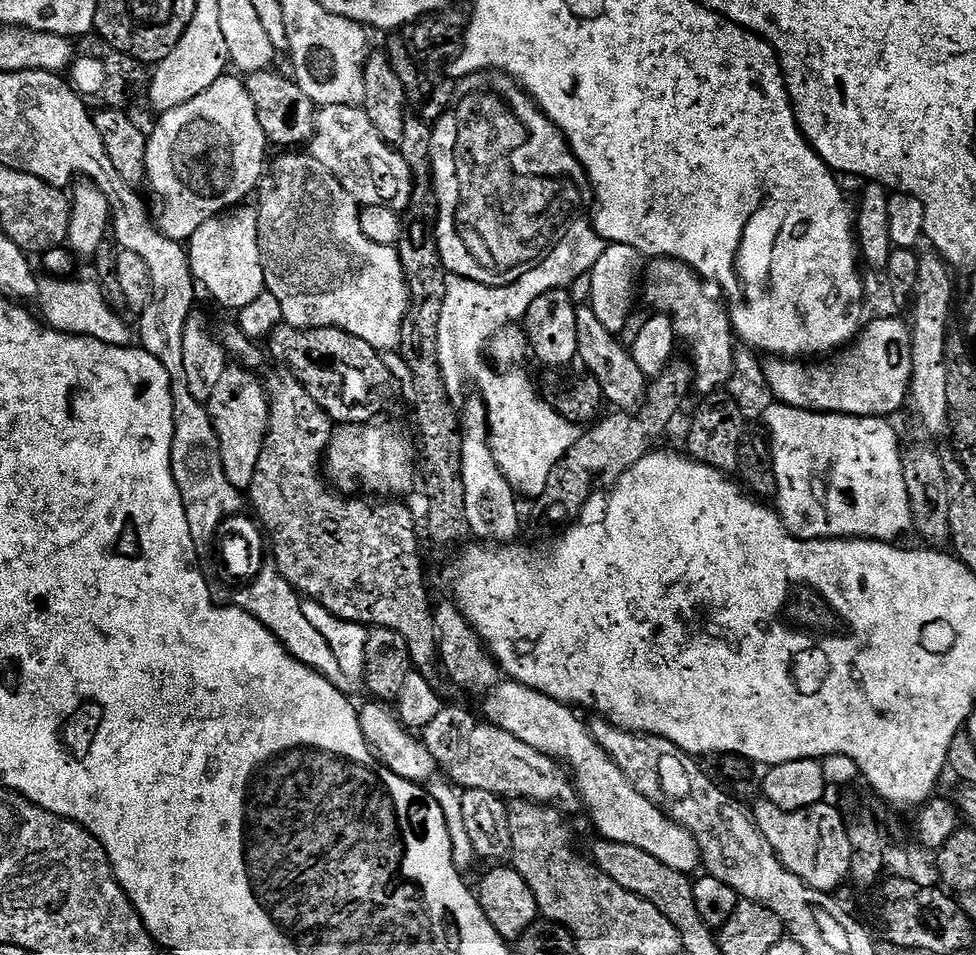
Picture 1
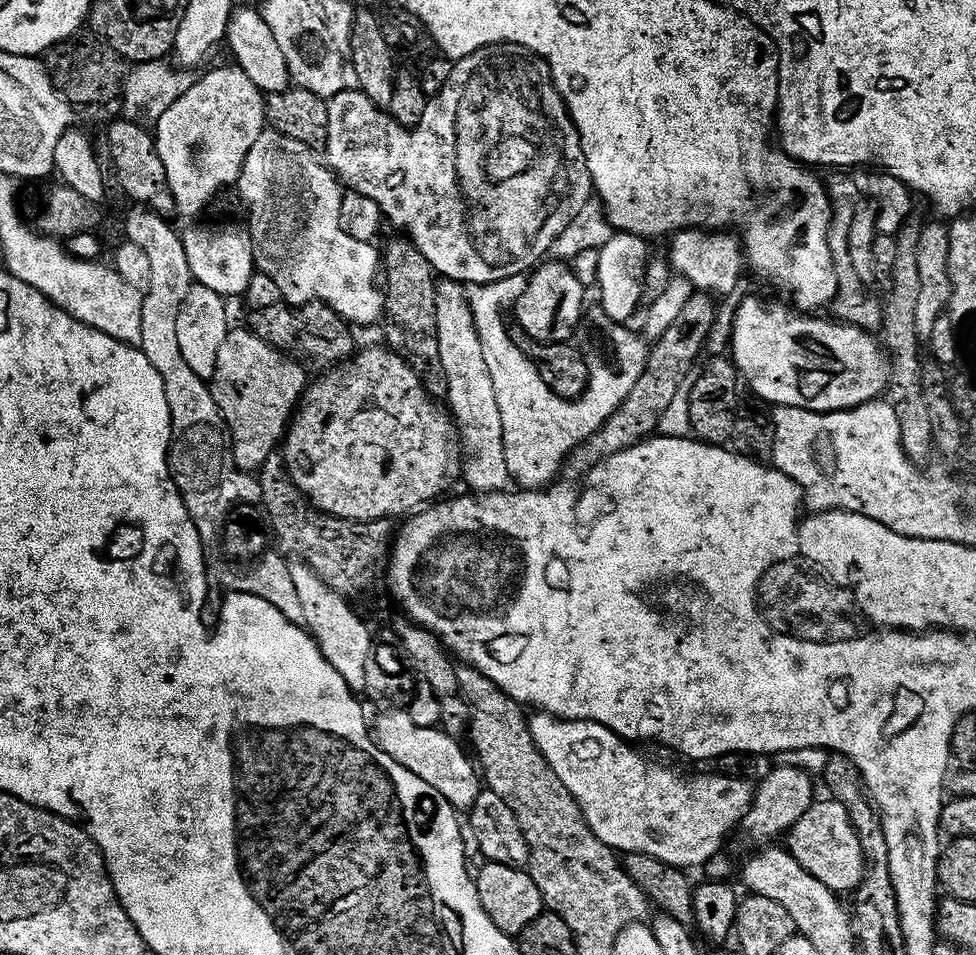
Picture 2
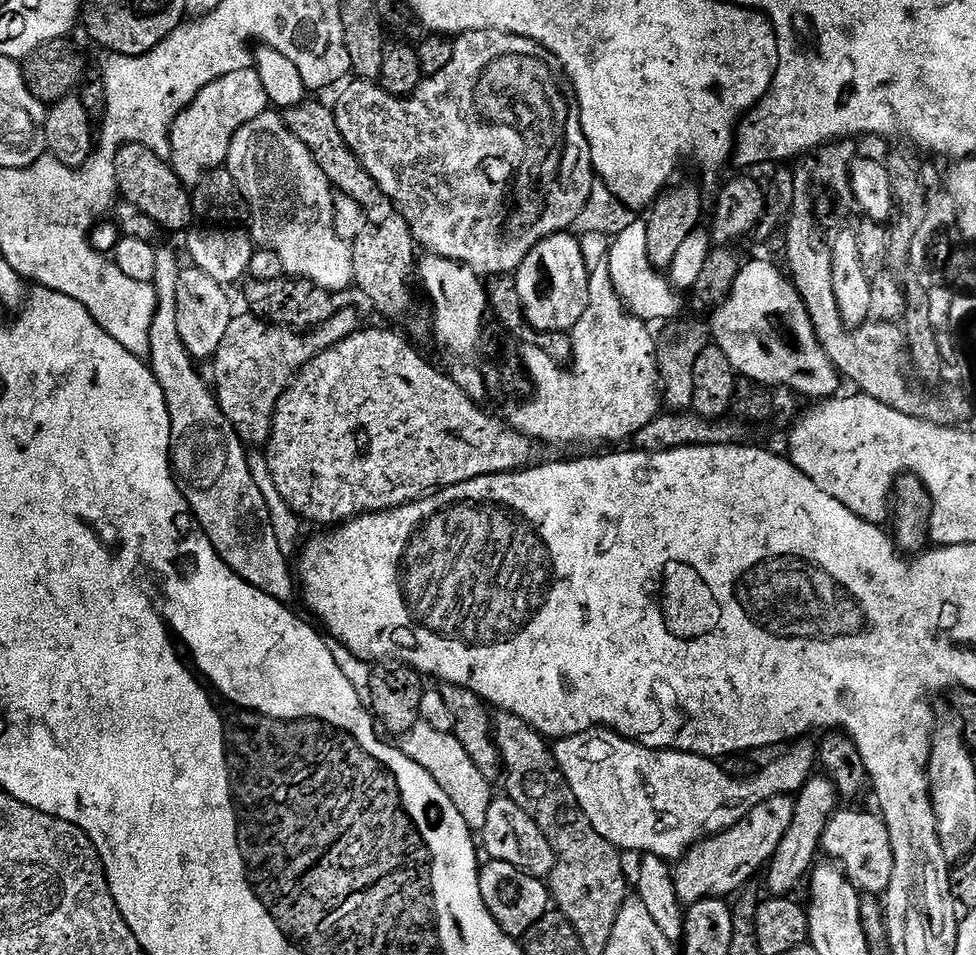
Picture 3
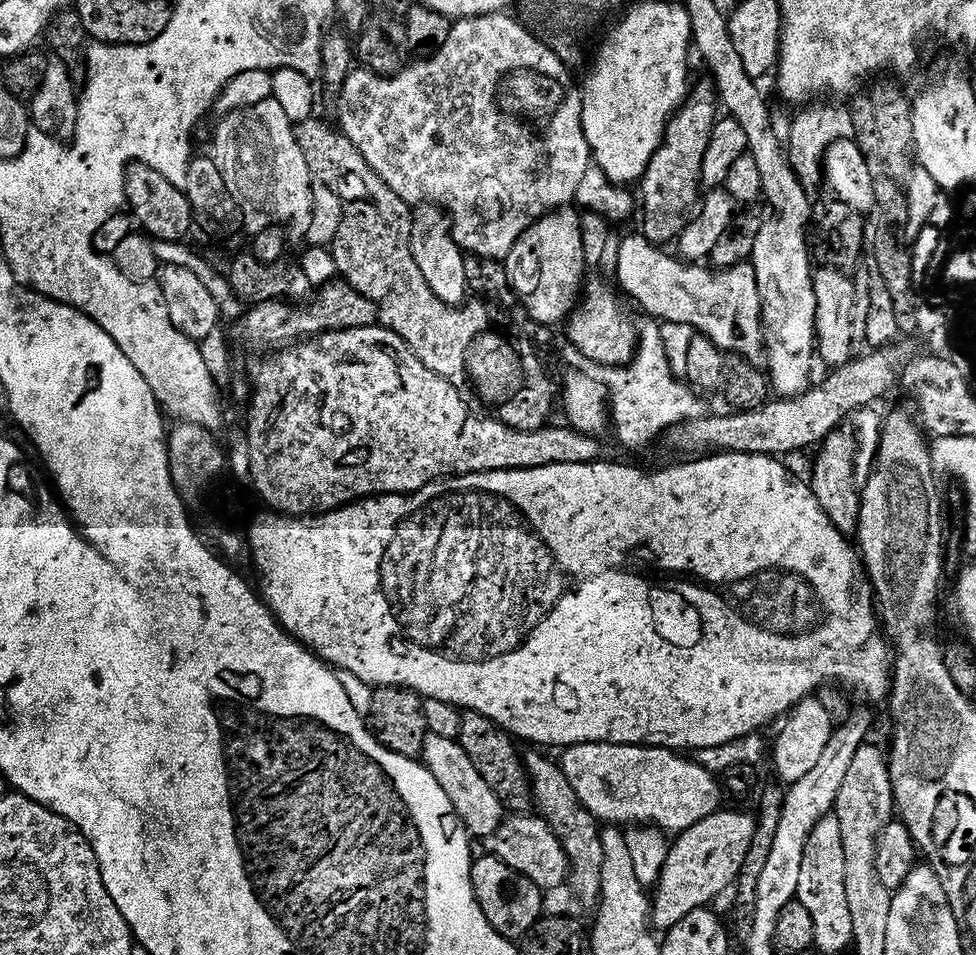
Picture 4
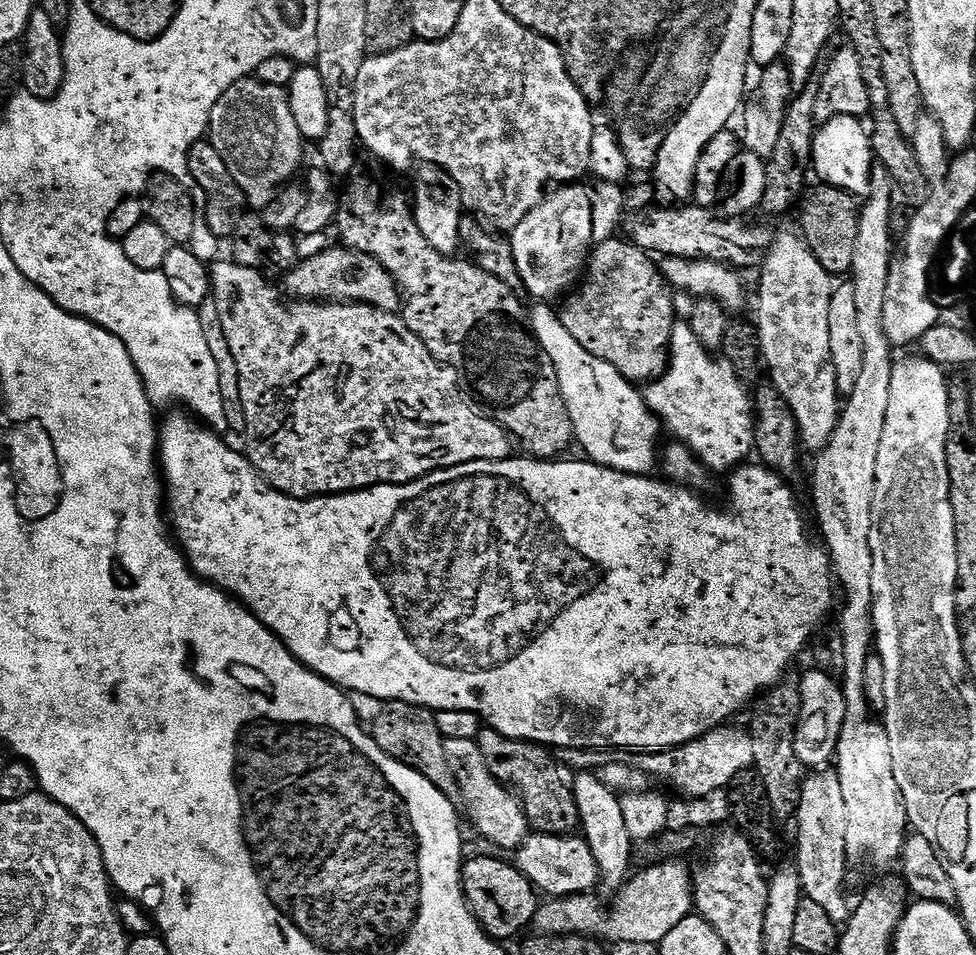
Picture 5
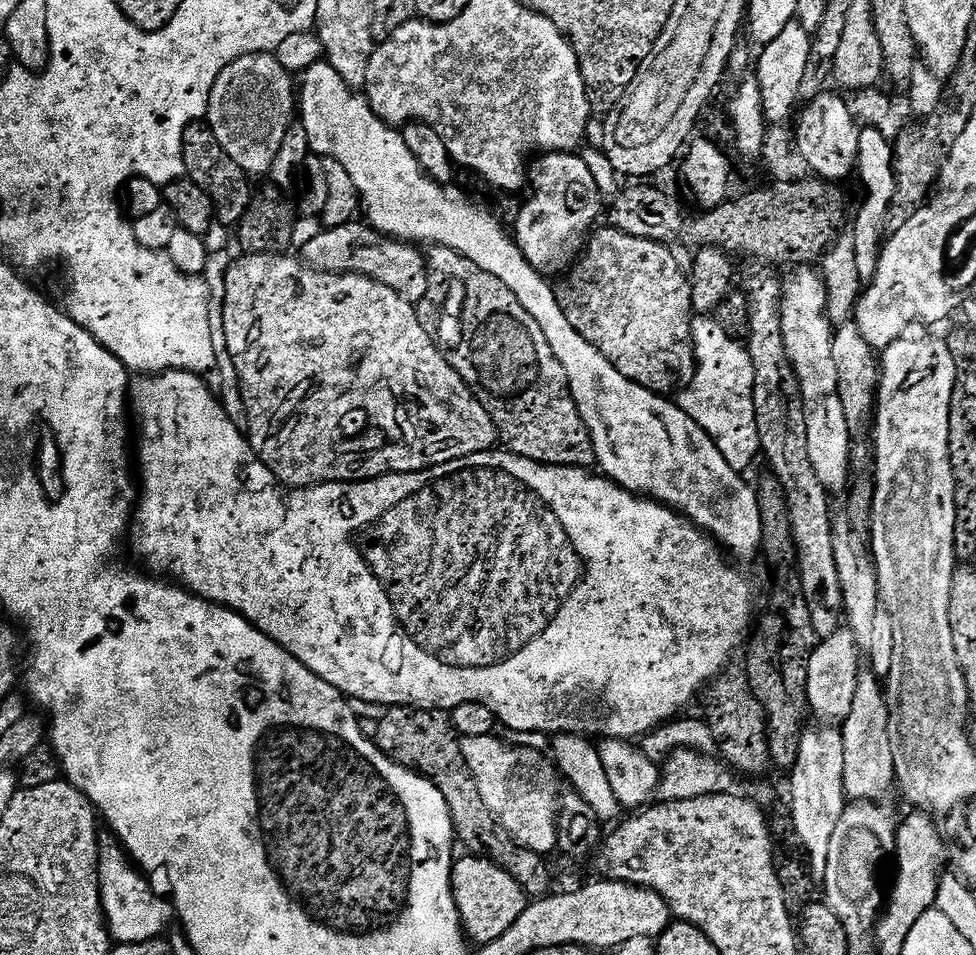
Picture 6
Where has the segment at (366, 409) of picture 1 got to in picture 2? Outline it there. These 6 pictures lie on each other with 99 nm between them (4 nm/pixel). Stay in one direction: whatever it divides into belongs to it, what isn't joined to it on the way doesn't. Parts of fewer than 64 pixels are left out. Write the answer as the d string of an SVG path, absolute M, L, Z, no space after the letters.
M281 303L268 309L253 311L250 317L250 331L262 338L262 342L295 359L309 363L313 369L316 367L320 368L319 370L328 370L337 367L351 359L357 347L356 340L352 337L353 329L348 321L343 320L328 304L289 306Z

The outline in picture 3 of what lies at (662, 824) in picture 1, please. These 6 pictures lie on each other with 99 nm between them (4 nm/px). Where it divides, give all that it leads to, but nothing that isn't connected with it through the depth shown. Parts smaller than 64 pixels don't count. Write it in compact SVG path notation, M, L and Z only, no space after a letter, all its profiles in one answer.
M607 730L583 732L577 736L567 736L565 740L555 741L556 761L578 798L578 806L590 818L590 826L606 838L615 848L628 852L640 852L649 856L660 856L669 862L679 861L694 845L711 836L719 836L727 828L734 827L739 820L746 818L762 802L770 798L799 794L813 779L812 772L818 768L818 748L815 743L796 742L791 745L786 758L765 768L759 769L749 780L735 780L728 772L719 768L715 759L706 756L695 756L693 752L677 752L647 748L618 736Z

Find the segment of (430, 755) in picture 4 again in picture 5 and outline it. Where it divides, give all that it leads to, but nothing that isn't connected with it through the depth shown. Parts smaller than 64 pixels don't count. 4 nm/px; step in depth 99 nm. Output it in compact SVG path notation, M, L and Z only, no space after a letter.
M448 739L444 741L444 745L447 761L450 762L451 770L455 774L459 793L467 801L466 808L475 828L496 848L518 849L530 833L528 819L519 799L490 774L477 741Z

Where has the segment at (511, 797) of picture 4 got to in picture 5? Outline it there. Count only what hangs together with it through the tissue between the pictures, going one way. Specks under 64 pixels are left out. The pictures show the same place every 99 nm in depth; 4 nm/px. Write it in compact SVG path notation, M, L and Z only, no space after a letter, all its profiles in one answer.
M487 726L481 727L478 743L490 774L518 797L533 833L567 836L580 828L580 815L572 785L567 779L564 781L565 773L545 745L506 738Z

